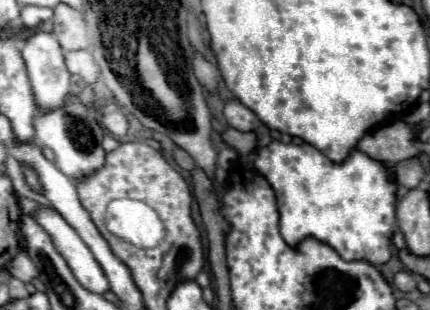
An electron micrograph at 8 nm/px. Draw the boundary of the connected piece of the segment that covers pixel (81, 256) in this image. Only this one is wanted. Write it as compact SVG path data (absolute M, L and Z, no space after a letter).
M38 206L32 218L42 226L46 234L50 234L54 248L64 256L68 268L76 276L76 280L90 292L104 294L108 290L108 280L100 270L94 254L84 246L82 238L76 230L50 206Z

